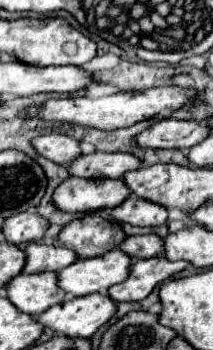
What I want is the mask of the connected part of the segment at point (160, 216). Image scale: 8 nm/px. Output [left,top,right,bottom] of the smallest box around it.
[111,196,167,226]

